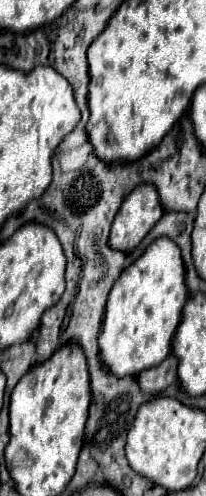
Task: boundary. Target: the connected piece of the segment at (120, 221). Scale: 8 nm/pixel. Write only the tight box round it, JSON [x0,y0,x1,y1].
[109,184,163,252]

